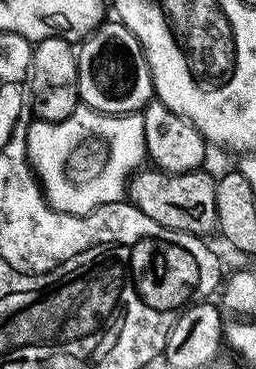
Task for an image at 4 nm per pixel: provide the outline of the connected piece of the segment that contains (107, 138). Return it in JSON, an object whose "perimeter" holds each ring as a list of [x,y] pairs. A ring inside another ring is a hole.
{"perimeter":[[[81,103],[74,113],[62,122],[45,122],[41,120],[30,120],[27,131],[27,151],[29,152],[29,164],[40,184],[42,194],[49,206],[57,209],[60,213],[70,213],[76,217],[85,217],[89,213],[94,213],[101,205],[110,205],[112,201],[120,201],[126,196],[127,186],[131,178],[142,168],[141,160],[146,160],[145,152],[145,118],[141,113],[101,113],[89,105]],[[92,137],[98,137],[102,141],[105,162],[103,169],[95,178],[87,182],[73,182],[68,175],[69,157]]]}

